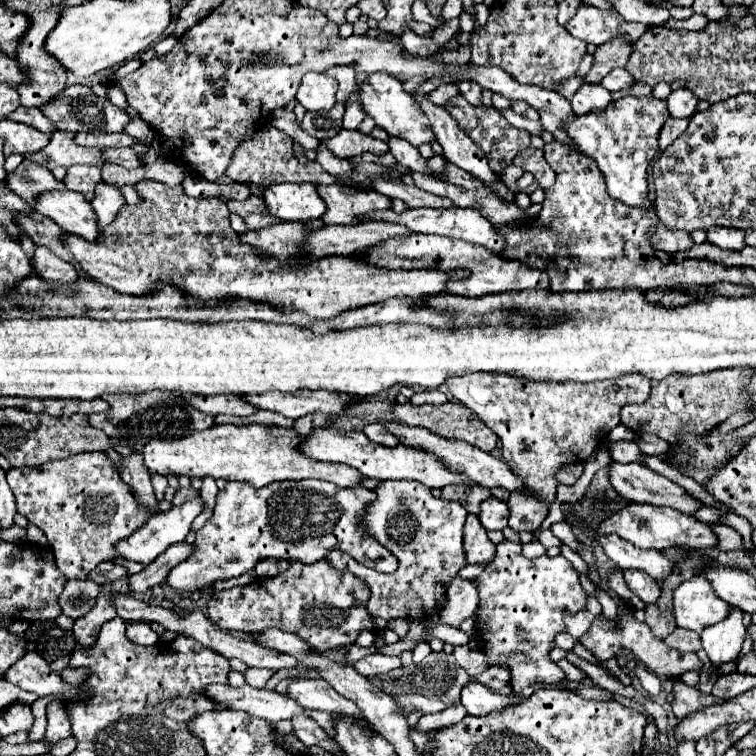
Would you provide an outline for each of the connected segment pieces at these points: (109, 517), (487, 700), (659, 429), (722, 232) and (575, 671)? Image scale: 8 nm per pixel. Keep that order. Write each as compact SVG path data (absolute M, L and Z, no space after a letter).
M106 452L72 454L70 458L36 466L34 470L10 468L6 476L8 476L10 490L16 496L18 514L24 514L32 524L36 524L46 534L56 558L56 568L66 578L88 578L88 572L94 570L98 562L116 558L118 550L114 544L128 538L134 530L142 528L152 516L152 512L146 510L146 506L142 506L136 500L128 484L124 484L118 466L108 458Z
M468 684L462 690L462 706L472 716L486 716L494 710L504 710L516 704L520 704L520 698L516 694L500 694L482 684Z
M718 370L718 374L692 377L673 374L662 382L652 382L650 398L644 404L624 406L622 424L634 432L638 432L640 426L650 424L652 434L664 438L670 444L674 444L678 436L686 432L704 434L722 424L734 412L746 408L746 398L742 398L742 386L746 386L746 378L750 378L750 370Z
M712 226L706 230L708 242L716 244L718 248L726 250L742 250L744 248L744 232L736 228L722 228L722 226Z
M567 658L559 660L557 665L564 671L566 679L572 681L581 681L588 677L585 672L570 663Z

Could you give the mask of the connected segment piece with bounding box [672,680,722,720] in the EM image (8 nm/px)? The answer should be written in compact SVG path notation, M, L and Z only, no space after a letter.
M676 680L674 682L674 704L672 704L672 712L678 720L706 708L706 706L714 706L714 704L720 704L722 700L712 696L712 694L704 694L700 692L698 688L692 688L692 686L686 686L682 680Z

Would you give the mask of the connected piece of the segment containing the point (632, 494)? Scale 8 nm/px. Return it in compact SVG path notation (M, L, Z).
M612 462L610 464L610 484L612 488L626 500L630 502L640 502L640 504L652 504L652 506L668 506L674 510L680 510L684 514L694 514L700 510L700 502L696 498L692 498L682 486L678 486L676 482L668 480L666 476L660 476L656 472L652 472L650 468L646 468L644 464L638 462L630 462L630 464L620 464L620 462Z

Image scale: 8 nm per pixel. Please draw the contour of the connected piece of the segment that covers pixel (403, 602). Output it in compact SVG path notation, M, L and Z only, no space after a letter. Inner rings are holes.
M382 482L376 490L378 498L368 506L364 516L366 530L384 544L400 562L394 574L380 574L362 564L354 564L348 554L332 550L328 562L338 570L348 570L366 582L372 596L368 610L374 618L422 620L430 618L440 604L446 602L446 586L466 566L462 554L462 528L468 516L458 502L442 502L430 494L422 482Z

